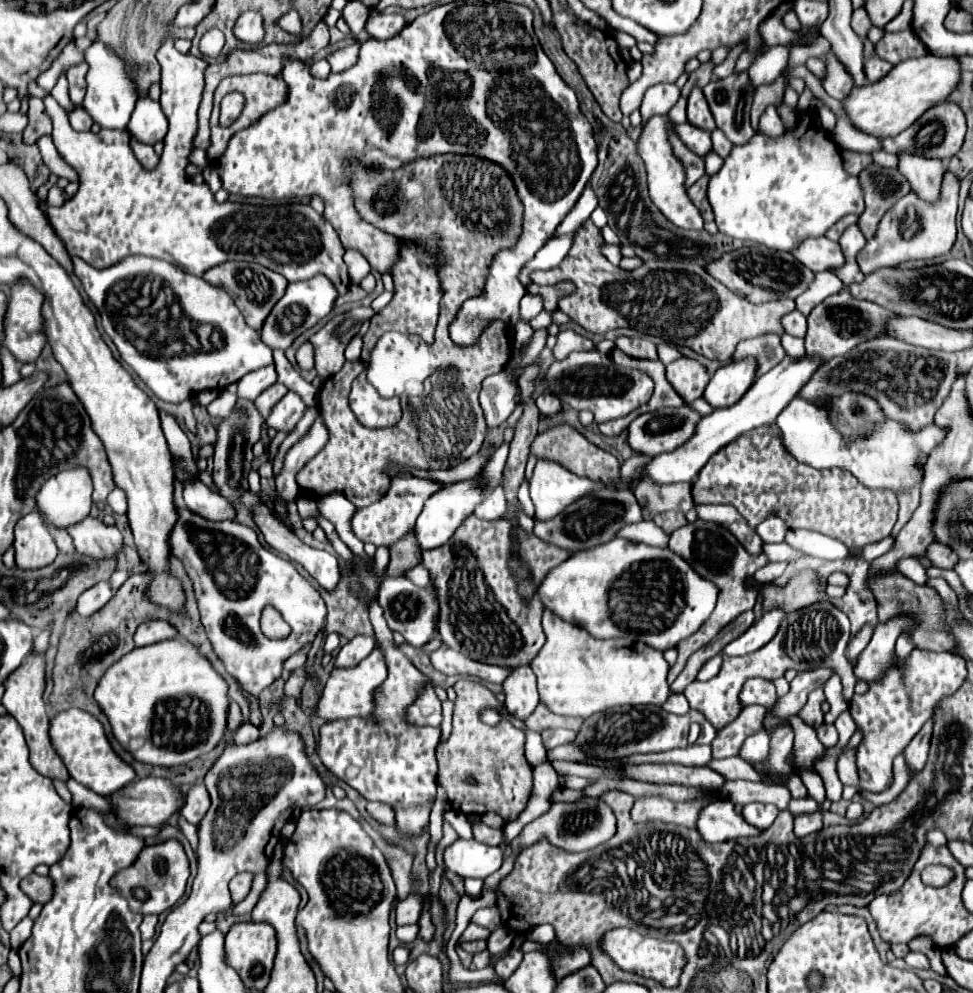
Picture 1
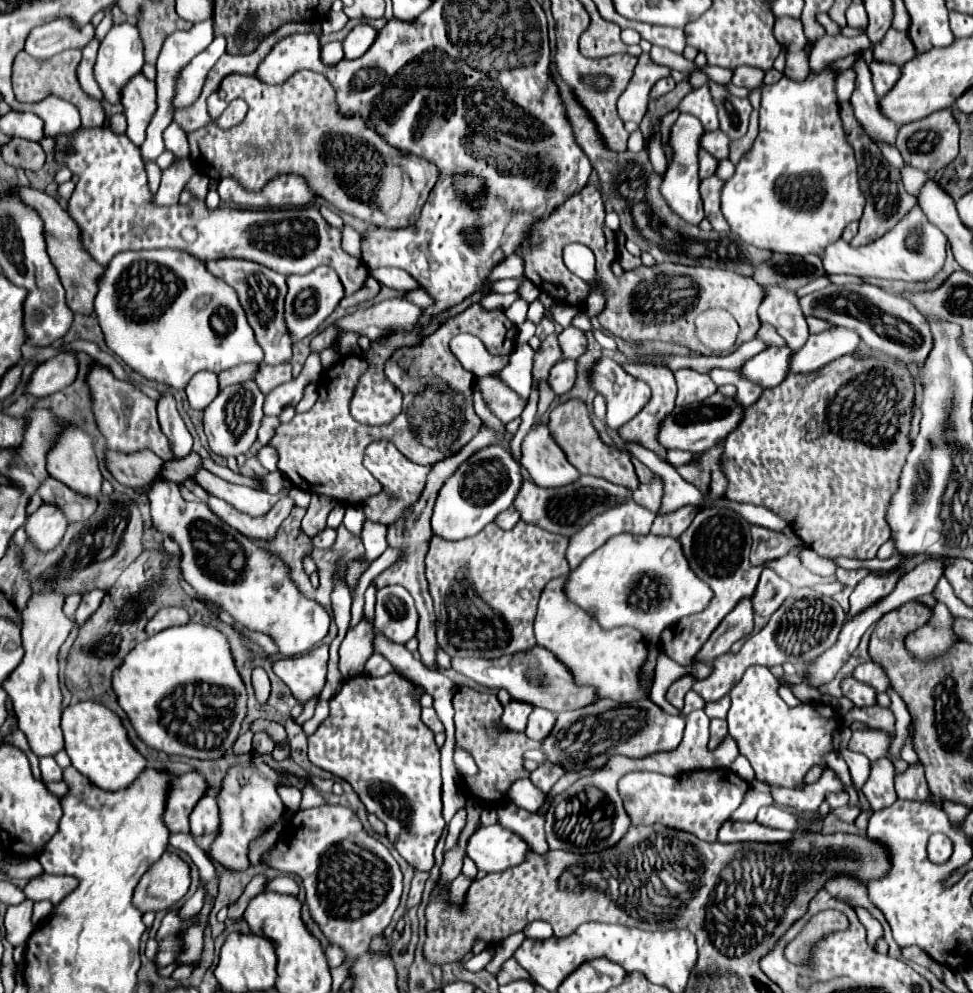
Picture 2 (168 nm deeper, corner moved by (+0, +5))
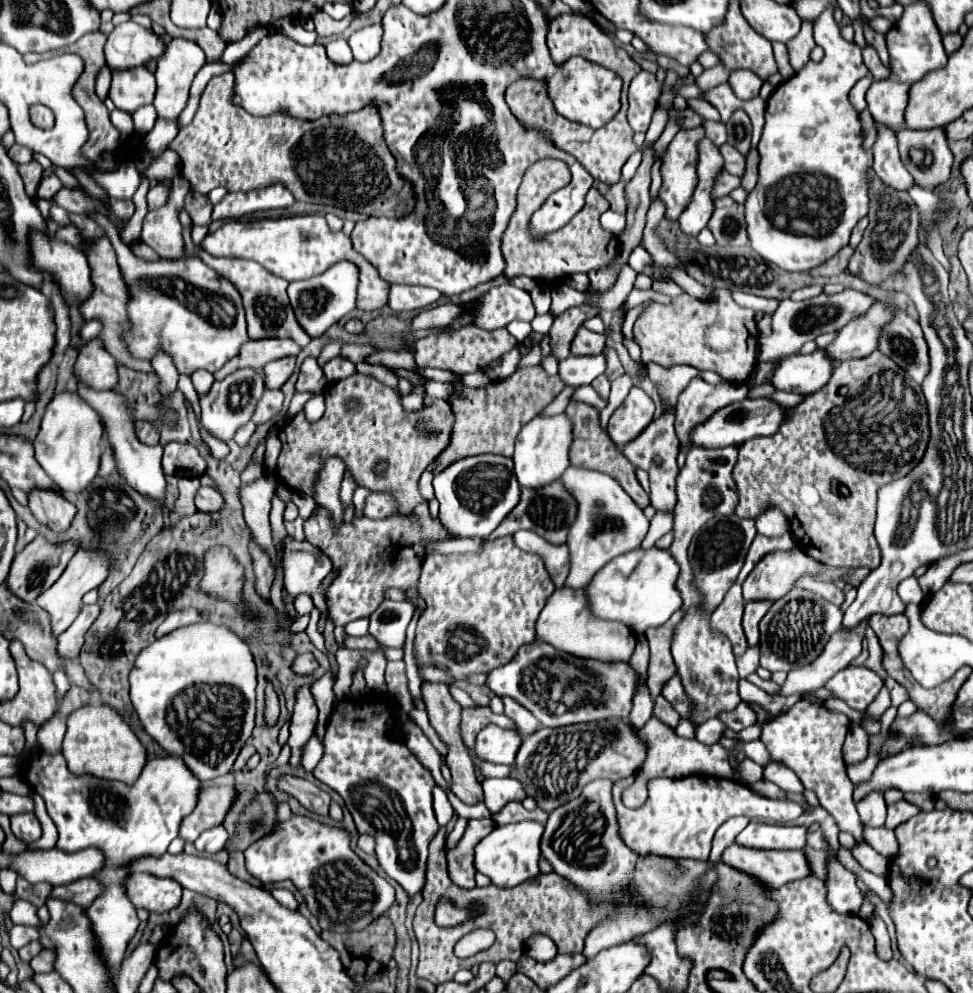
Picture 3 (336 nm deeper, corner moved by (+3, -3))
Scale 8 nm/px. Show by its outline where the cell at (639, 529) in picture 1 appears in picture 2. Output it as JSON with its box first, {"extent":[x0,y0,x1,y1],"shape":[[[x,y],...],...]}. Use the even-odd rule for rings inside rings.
{"extent":[566,499,654,571],"shape":[[[634,499],[622,501],[622,505],[614,505],[614,509],[606,509],[606,513],[600,513],[594,517],[594,521],[590,521],[590,525],[582,527],[578,533],[574,533],[574,537],[570,537],[570,547],[566,553],[570,571],[574,571],[582,559],[586,559],[614,535],[648,535],[654,517],[654,513],[638,505]]]}

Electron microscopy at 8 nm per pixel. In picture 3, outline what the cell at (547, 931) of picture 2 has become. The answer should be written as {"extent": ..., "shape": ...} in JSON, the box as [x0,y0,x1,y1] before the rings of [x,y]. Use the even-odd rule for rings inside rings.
{"extent":[525,935,557,961],"shape":[[[531,935],[525,941],[525,955],[533,957],[535,961],[549,961],[557,955],[557,947],[547,935]]]}

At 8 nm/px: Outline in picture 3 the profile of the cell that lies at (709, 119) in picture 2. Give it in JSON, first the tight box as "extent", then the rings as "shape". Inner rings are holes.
{"extent":[701,121,727,145],"shape":[[[703,121],[701,127],[705,129],[705,137],[709,137],[715,145],[723,145],[725,143],[727,133],[725,133],[725,125],[721,121]]]}

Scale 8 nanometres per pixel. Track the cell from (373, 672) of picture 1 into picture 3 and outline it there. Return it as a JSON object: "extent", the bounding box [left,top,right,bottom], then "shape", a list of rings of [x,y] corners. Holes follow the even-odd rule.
{"extent":[301,733,323,771],"shape":[[[313,733],[311,735],[311,739],[303,745],[303,749],[301,749],[301,765],[305,767],[305,771],[313,771],[315,769],[315,765],[319,763],[319,759],[321,759],[321,755],[323,755],[323,743],[321,743],[321,739]]]}

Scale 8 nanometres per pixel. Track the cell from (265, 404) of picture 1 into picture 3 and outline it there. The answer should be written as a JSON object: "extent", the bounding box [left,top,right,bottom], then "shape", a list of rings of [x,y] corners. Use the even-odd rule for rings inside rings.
{"extent":[263,357,295,389],"shape":[[[283,357],[279,361],[271,361],[271,365],[263,367],[265,389],[281,389],[283,383],[295,369],[295,357]]]}

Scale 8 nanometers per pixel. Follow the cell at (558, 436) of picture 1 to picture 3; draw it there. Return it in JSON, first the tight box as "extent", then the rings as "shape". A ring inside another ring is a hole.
{"extent":[565,401,649,509],"shape":[[[571,401],[565,409],[565,415],[569,417],[569,421],[573,423],[573,443],[569,449],[569,459],[573,467],[583,467],[583,469],[591,469],[591,471],[599,471],[605,473],[613,479],[619,481],[619,485],[627,491],[627,495],[643,509],[649,505],[649,495],[643,491],[643,487],[639,485],[639,481],[635,479],[635,467],[623,457],[623,453],[617,449],[617,445],[609,439],[607,433],[603,433],[603,429],[599,427],[599,411],[593,409],[587,403],[577,403]]]}

